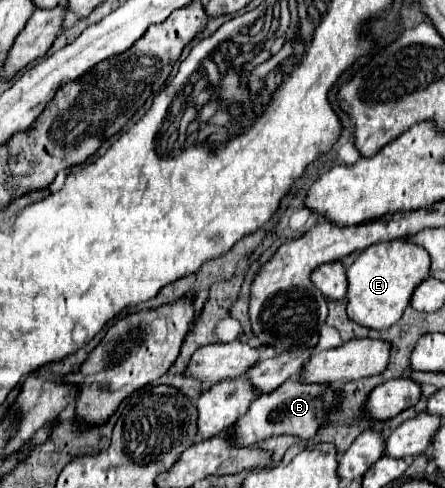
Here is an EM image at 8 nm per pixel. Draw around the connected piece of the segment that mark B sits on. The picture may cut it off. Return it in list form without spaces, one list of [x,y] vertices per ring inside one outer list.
[[[288,380],[284,382],[278,390],[270,394],[260,394],[248,408],[248,412],[238,418],[238,422],[228,430],[228,436],[232,440],[232,446],[254,446],[260,440],[266,440],[270,436],[278,434],[292,434],[300,436],[304,440],[312,440],[314,434],[320,428],[322,414],[326,414],[326,408],[336,406],[338,396],[332,388],[328,388],[322,394],[322,386],[318,384],[304,384],[298,380]]]

